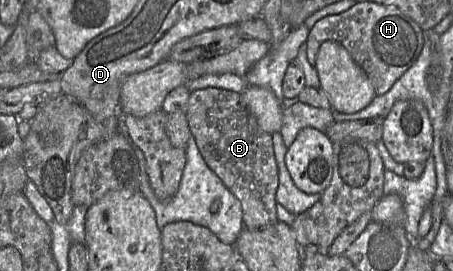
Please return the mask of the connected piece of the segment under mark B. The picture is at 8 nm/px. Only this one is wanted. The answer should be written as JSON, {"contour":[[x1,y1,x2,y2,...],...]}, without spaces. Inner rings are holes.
{"contour":[[218,88,192,91,184,114,204,161,240,201,244,229,259,230,279,221,275,199,279,175,272,136,258,127,241,93]]}

